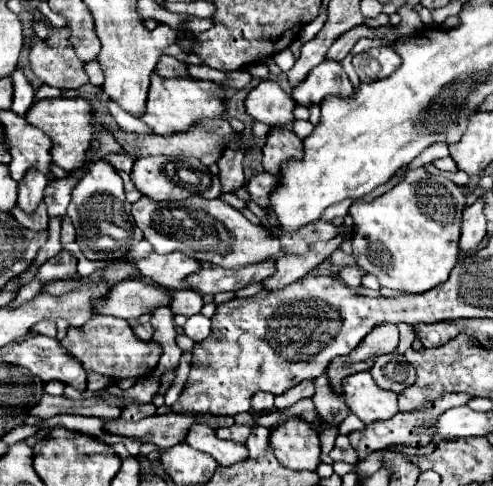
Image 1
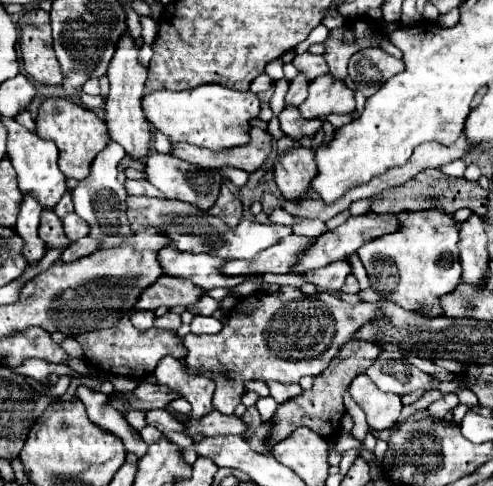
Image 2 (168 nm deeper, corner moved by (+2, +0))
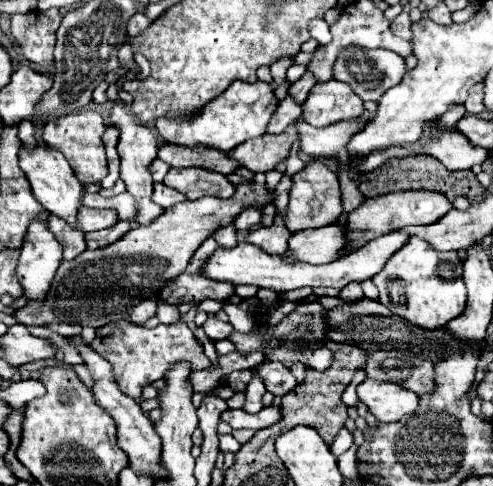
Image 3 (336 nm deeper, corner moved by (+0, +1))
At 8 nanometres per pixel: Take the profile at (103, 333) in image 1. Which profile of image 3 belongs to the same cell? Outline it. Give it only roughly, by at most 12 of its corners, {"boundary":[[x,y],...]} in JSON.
{"boundary":[[184,322],[96,328],[90,346],[140,398],[176,362],[210,366]]}

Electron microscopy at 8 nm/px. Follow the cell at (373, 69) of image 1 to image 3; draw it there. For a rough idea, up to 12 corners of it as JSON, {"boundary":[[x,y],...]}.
{"boundary":[[348,48],[334,78],[378,102],[406,74],[390,50]]}

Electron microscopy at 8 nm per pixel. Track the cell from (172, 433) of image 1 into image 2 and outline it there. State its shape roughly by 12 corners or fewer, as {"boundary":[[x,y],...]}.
{"boundary":[[208,413],[202,421],[190,417],[190,437],[242,435],[246,423],[240,417]]}

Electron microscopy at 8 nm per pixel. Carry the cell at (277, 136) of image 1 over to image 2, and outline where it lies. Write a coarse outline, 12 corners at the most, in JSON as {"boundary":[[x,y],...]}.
{"boundary":[[310,149],[276,161],[274,181],[288,201],[308,195],[316,177]]}

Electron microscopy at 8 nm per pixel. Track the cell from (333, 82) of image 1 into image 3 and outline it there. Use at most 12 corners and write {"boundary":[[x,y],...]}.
{"boundary":[[338,80],[318,82],[302,118],[328,126],[358,118],[360,96]]}

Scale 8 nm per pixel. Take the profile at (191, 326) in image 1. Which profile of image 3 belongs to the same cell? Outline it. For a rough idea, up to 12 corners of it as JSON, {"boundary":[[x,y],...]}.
{"boundary":[[214,316],[204,322],[210,340],[224,340],[234,330],[230,322]]}

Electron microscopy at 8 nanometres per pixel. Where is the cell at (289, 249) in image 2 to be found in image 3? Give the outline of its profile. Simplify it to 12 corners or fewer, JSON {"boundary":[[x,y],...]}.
{"boundary":[[344,228],[294,232],[284,262],[328,264],[340,258]]}

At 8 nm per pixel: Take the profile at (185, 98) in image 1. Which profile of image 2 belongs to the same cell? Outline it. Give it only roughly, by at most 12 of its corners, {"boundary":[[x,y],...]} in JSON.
{"boundary":[[154,91],[142,109],[172,143],[250,143],[258,95]]}

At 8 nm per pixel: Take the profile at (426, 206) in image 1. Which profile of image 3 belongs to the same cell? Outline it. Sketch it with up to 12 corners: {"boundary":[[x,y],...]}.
{"boundary":[[416,236],[372,278],[392,314],[422,328],[466,306],[458,252]]}

